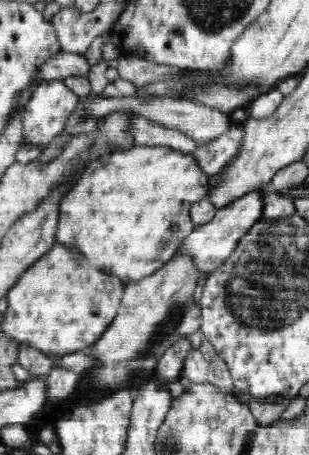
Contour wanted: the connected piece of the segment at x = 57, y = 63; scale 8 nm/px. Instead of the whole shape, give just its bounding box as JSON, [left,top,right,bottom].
[41,53,92,82]

